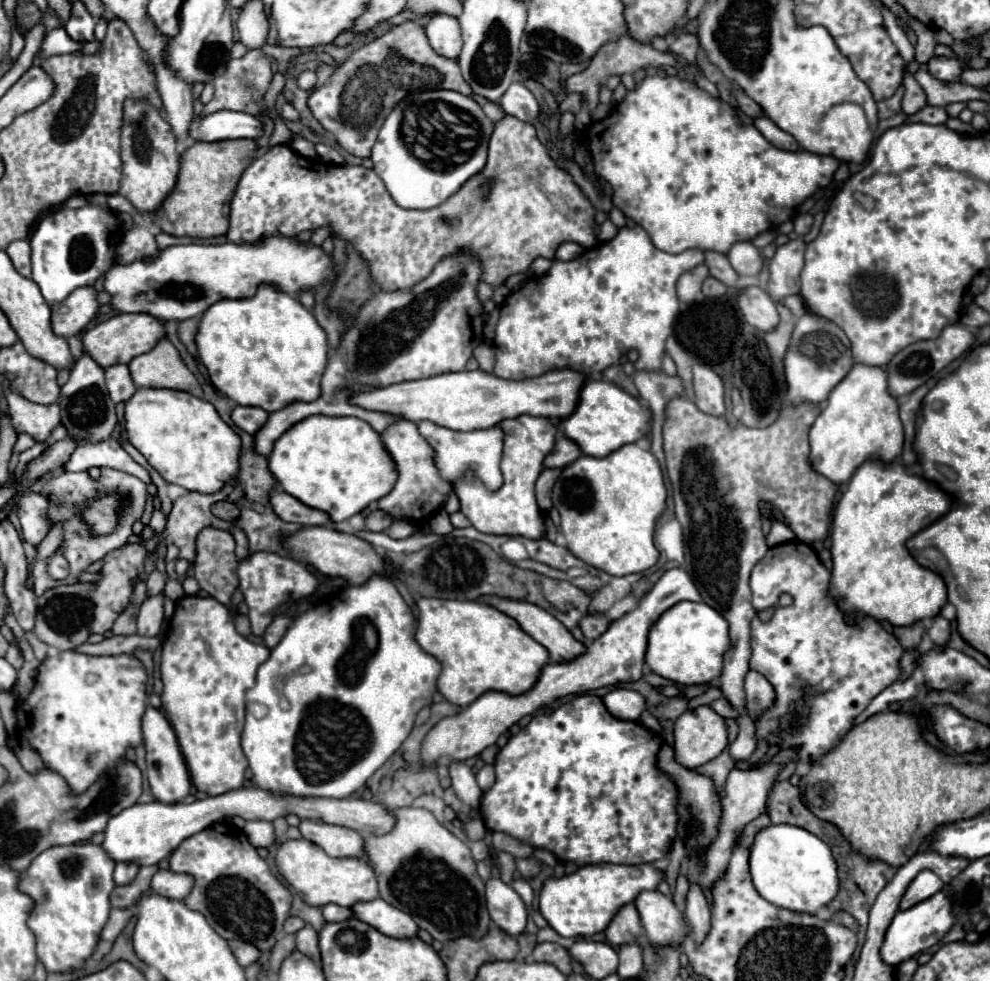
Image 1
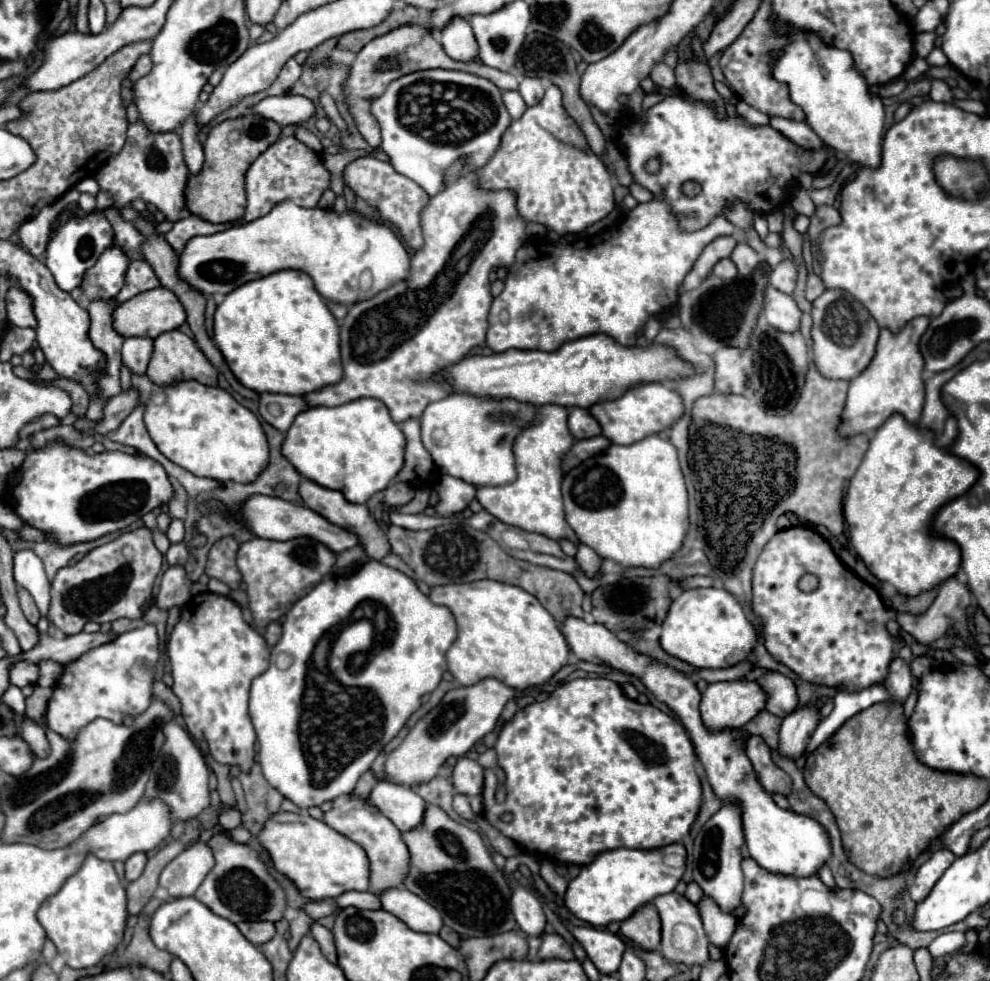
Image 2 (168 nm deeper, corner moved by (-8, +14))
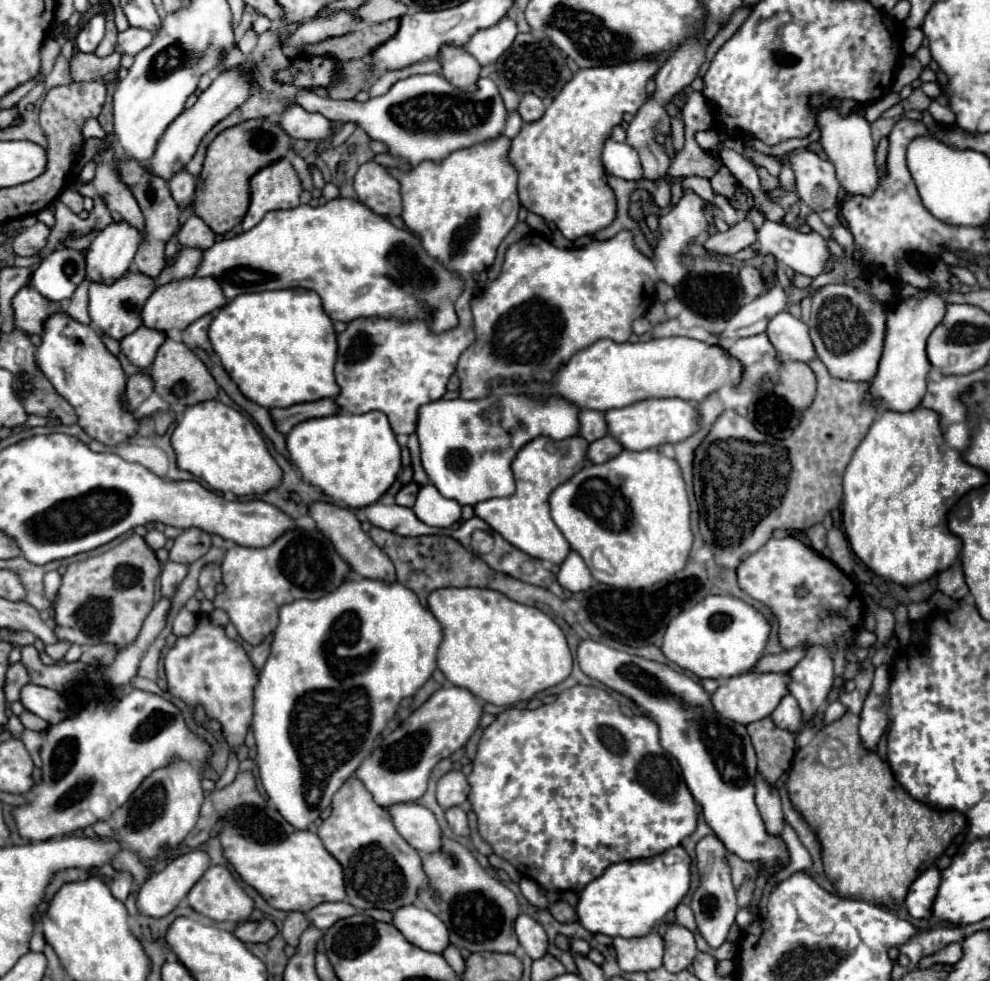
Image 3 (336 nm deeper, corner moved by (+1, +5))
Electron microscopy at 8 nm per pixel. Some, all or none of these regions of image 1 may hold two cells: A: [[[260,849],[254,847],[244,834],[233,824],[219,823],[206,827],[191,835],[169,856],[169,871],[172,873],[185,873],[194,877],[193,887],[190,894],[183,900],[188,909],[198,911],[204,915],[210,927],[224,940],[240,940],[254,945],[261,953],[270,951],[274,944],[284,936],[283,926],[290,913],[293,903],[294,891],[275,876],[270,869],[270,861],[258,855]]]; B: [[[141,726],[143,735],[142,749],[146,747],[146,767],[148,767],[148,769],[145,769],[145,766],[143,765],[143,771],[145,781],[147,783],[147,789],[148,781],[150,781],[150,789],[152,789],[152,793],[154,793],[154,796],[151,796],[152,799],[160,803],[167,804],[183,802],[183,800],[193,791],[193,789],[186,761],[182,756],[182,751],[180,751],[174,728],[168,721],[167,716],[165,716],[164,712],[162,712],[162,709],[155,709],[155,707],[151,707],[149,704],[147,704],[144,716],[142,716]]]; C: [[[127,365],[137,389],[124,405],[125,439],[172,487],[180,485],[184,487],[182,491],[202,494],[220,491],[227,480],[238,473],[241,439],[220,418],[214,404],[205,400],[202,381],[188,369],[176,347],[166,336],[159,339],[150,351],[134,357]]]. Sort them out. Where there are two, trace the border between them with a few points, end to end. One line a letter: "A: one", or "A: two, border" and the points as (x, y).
A: one
B: one
C: two, border (137, 388), (142, 386), (166, 387), (186, 390), (196, 396), (203, 397)

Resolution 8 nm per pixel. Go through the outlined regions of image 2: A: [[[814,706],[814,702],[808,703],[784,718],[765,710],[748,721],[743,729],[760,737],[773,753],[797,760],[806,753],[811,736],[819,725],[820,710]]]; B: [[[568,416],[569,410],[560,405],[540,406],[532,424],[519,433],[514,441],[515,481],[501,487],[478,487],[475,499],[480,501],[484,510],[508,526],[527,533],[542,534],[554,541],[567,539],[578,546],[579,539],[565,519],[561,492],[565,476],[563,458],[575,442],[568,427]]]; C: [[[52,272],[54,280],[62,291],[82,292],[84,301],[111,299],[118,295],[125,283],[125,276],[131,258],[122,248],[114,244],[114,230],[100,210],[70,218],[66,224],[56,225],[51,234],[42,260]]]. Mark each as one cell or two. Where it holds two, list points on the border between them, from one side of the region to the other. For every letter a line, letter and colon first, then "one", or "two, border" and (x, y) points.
A: two, border (783, 718), (778, 730), (776, 752)
B: one
C: two, border (113, 244), (106, 248), (83, 274), (78, 290)

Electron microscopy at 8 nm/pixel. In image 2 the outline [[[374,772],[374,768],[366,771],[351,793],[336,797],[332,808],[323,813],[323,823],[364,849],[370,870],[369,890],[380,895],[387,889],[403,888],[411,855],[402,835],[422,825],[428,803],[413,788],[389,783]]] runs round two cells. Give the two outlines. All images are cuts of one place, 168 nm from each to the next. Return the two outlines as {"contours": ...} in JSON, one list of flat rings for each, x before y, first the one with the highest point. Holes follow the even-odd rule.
{"contours":[[[374,768,366,771,358,778,351,793,336,797,332,801,332,808,323,813,323,823,364,849,370,870,369,890,375,895,380,895,387,889,403,888,403,880,411,865,411,855,398,827,369,801,372,788,380,780,379,773,376,777,374,772]],[[380,777,372,788,369,801,388,817,402,834,422,825,428,803,413,788,395,785]]]}

